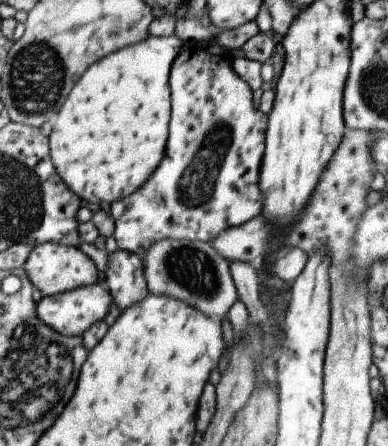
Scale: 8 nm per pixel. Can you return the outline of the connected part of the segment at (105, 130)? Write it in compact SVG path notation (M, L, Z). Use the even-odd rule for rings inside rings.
M174 34L168 37L151 37L147 36L141 42L123 47L118 51L105 55L103 58L93 62L77 80L77 84L71 88L67 100L63 101L61 108L57 111L56 118L52 125L52 132L48 136L48 153L50 156L53 170L59 175L64 185L69 191L75 193L80 200L87 204L101 204L107 202L111 204L113 201L122 199L141 188L145 181L153 174L157 165L161 162L165 152L165 143L168 135L168 120L170 119L170 90L168 85L169 71L173 59L179 54L181 48L187 45Z

